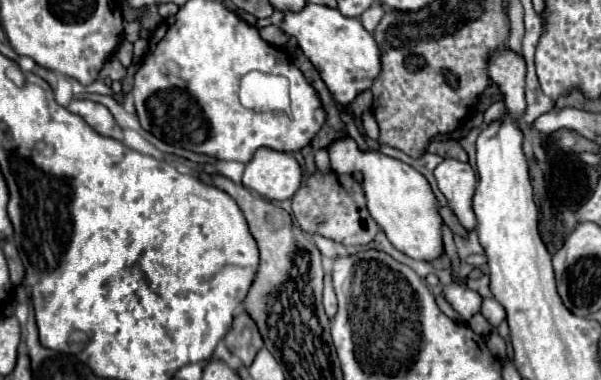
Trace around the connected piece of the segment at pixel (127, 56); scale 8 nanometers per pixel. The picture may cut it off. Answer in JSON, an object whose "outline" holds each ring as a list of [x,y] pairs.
{"outline":[[[121,41],[121,45],[117,47],[117,57],[123,63],[123,67],[129,67],[133,59],[133,45],[129,41]]]}

